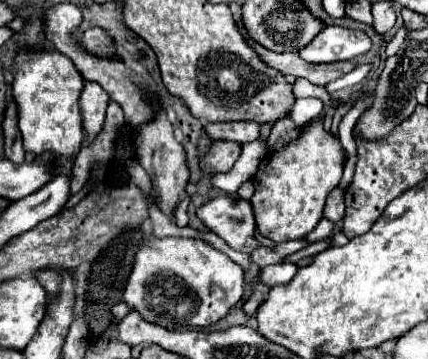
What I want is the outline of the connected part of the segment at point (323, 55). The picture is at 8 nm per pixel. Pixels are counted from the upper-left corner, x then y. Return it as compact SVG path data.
M328 26L308 46L298 50L298 56L312 64L326 64L338 60L352 60L354 56L368 52L370 46L370 38L360 30Z

